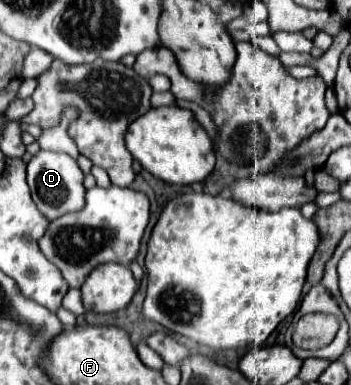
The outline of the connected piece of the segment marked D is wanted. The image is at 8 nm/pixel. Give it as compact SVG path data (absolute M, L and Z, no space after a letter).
M39 150L27 164L27 184L31 188L33 202L49 220L59 218L59 214L67 214L69 210L81 210L81 206L85 206L83 172L69 154Z

